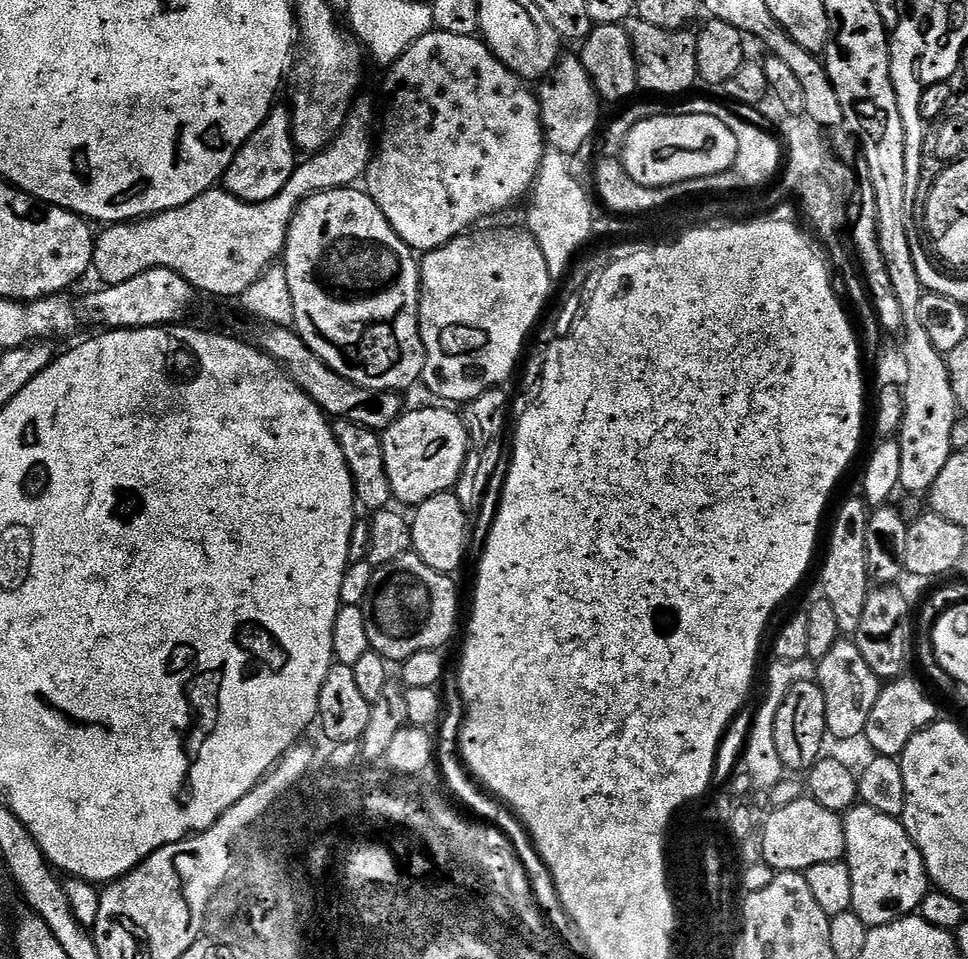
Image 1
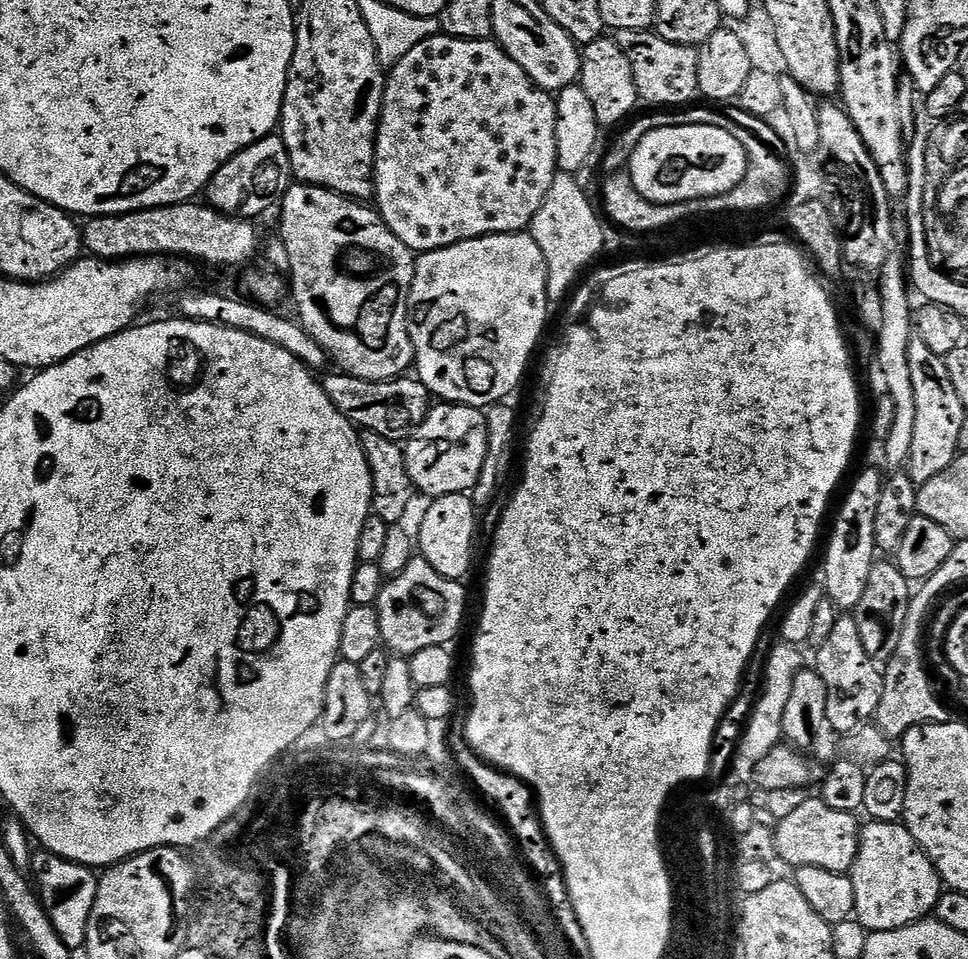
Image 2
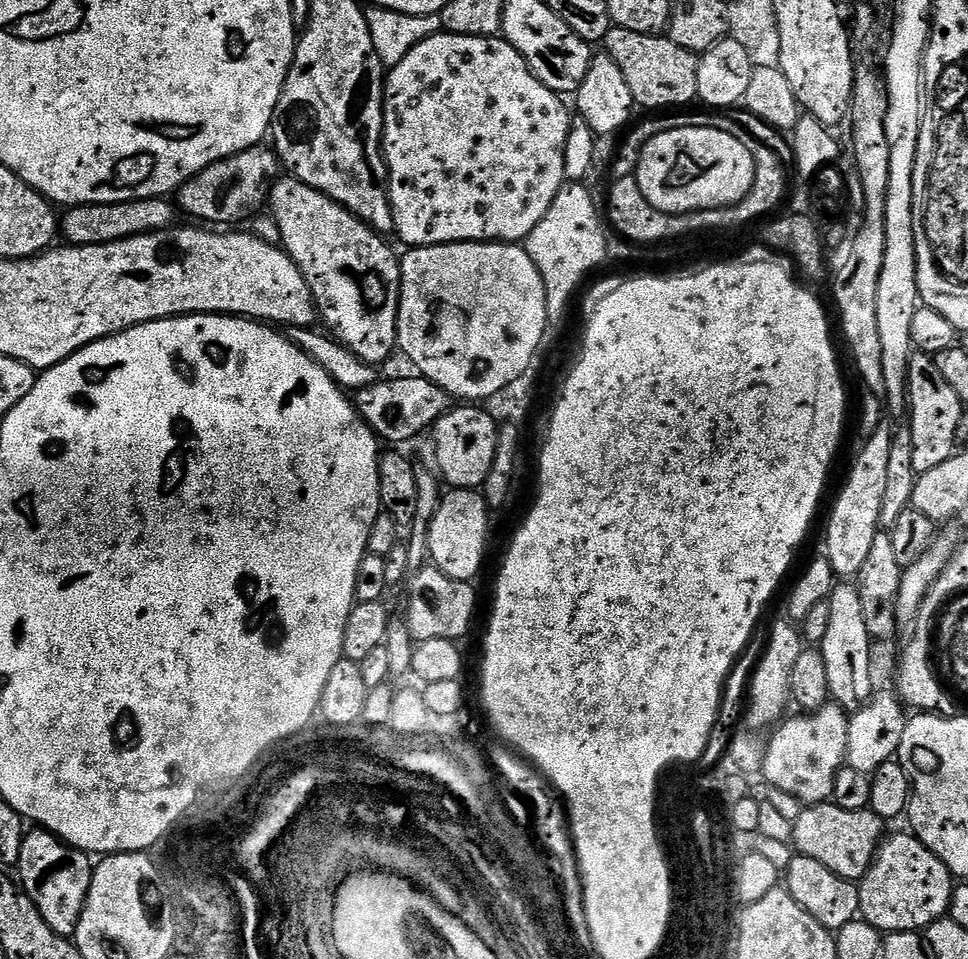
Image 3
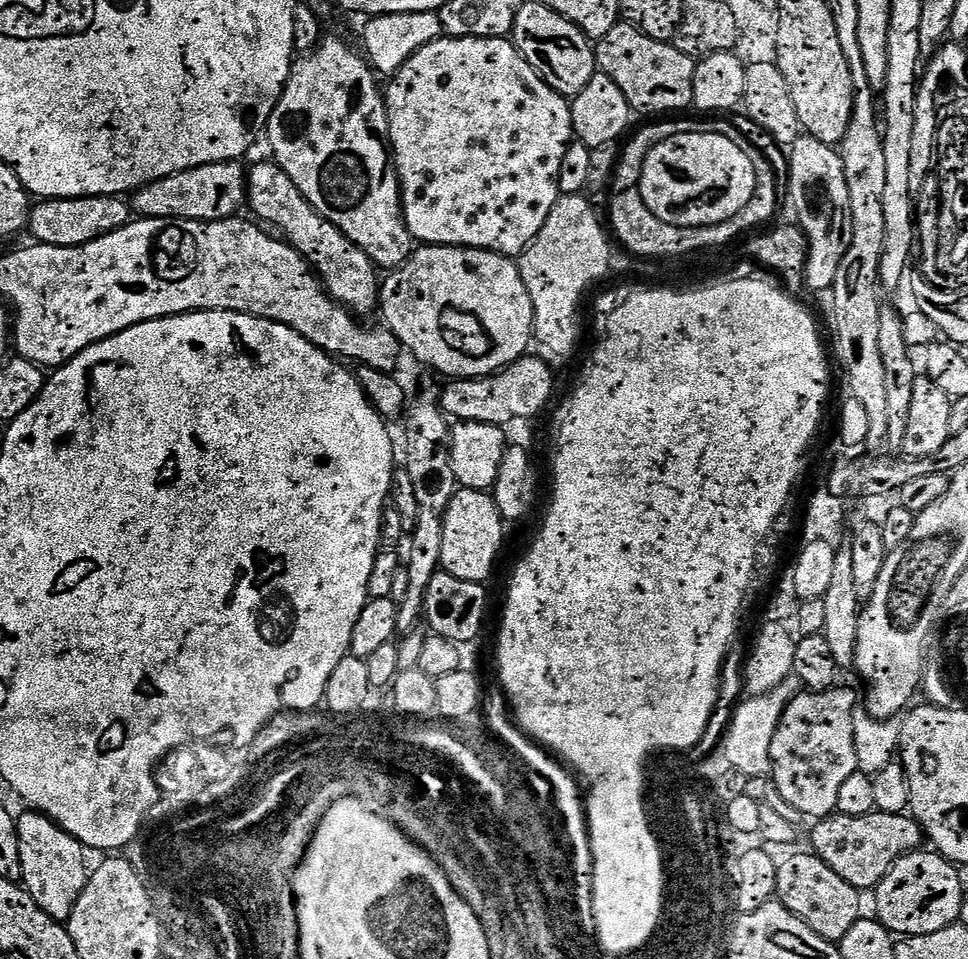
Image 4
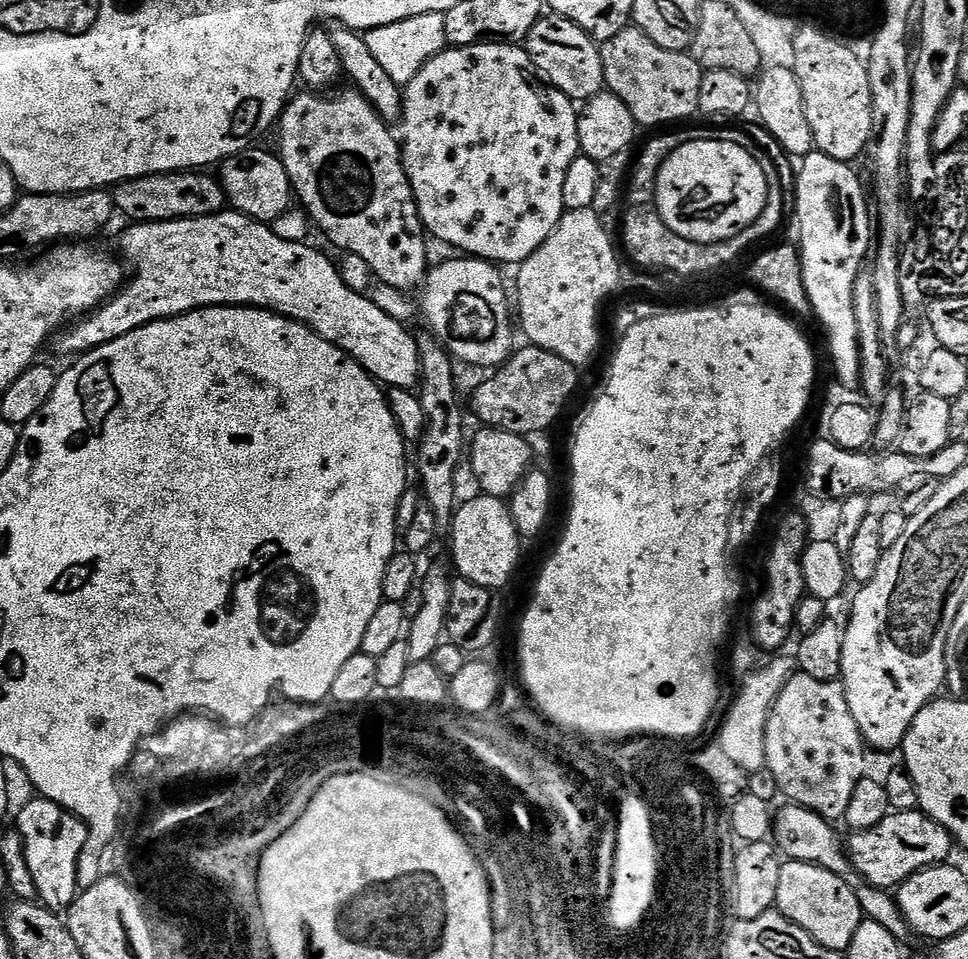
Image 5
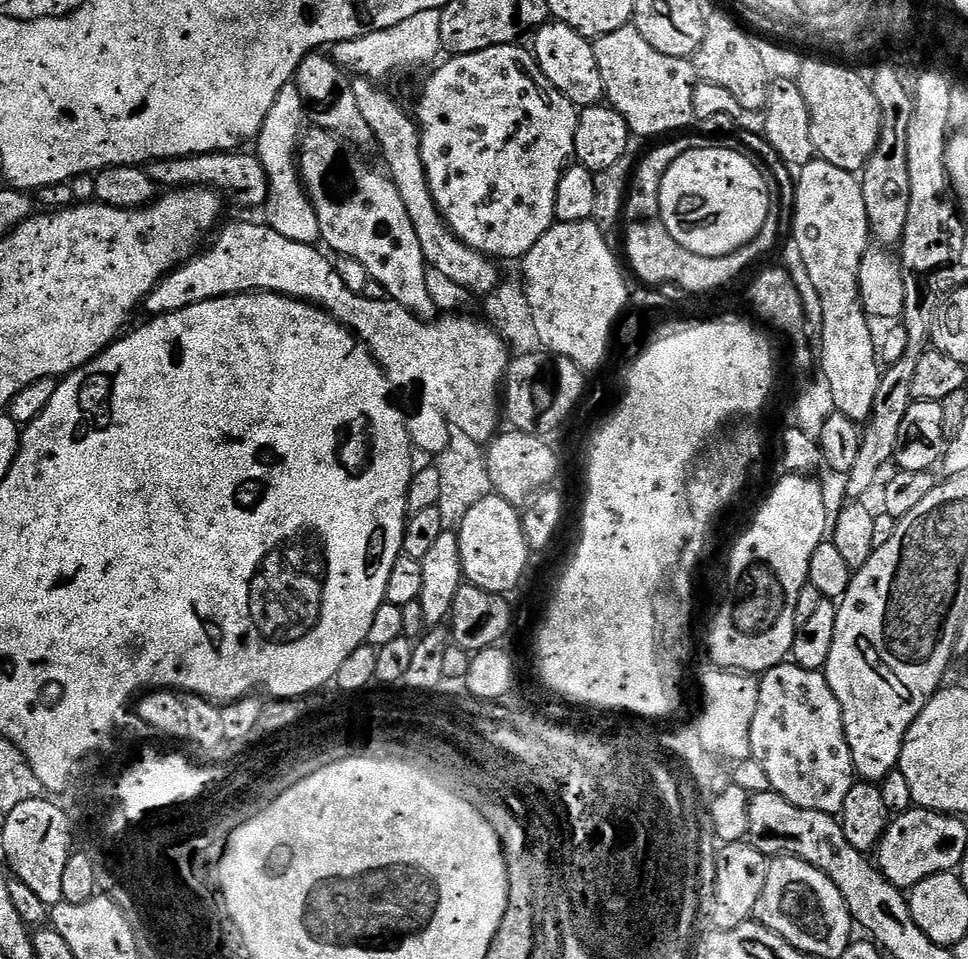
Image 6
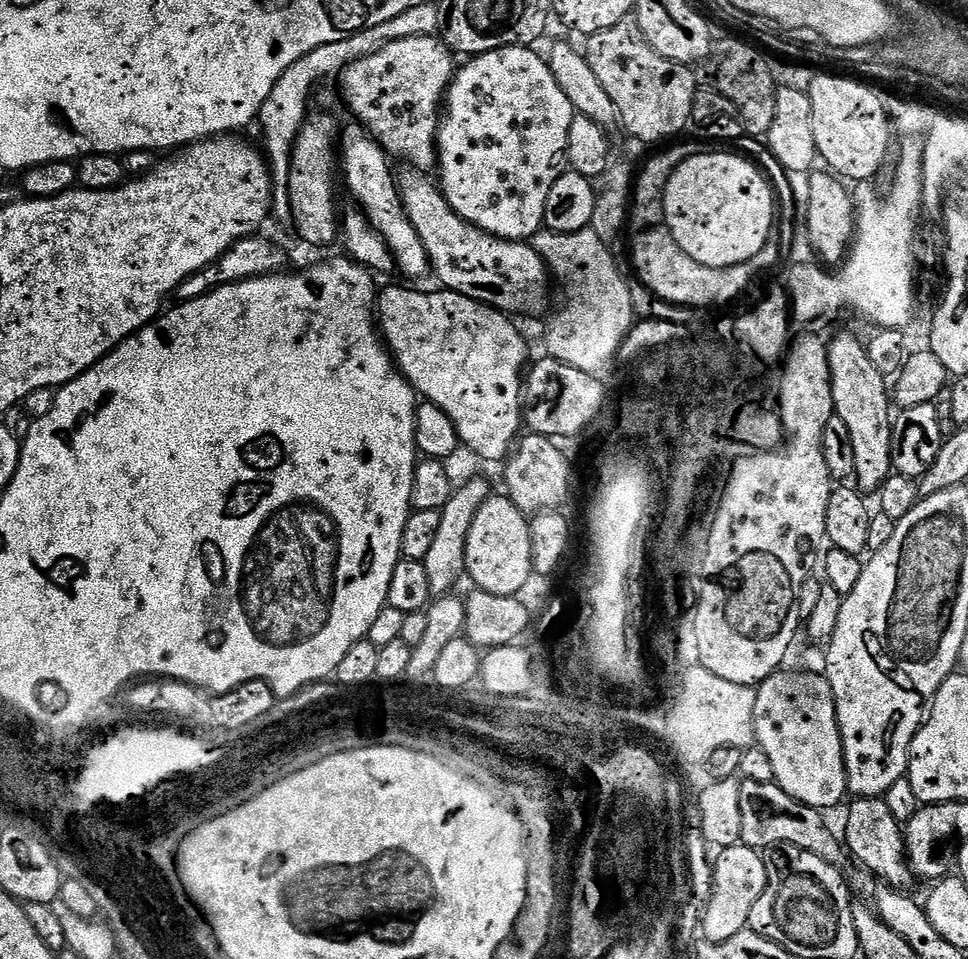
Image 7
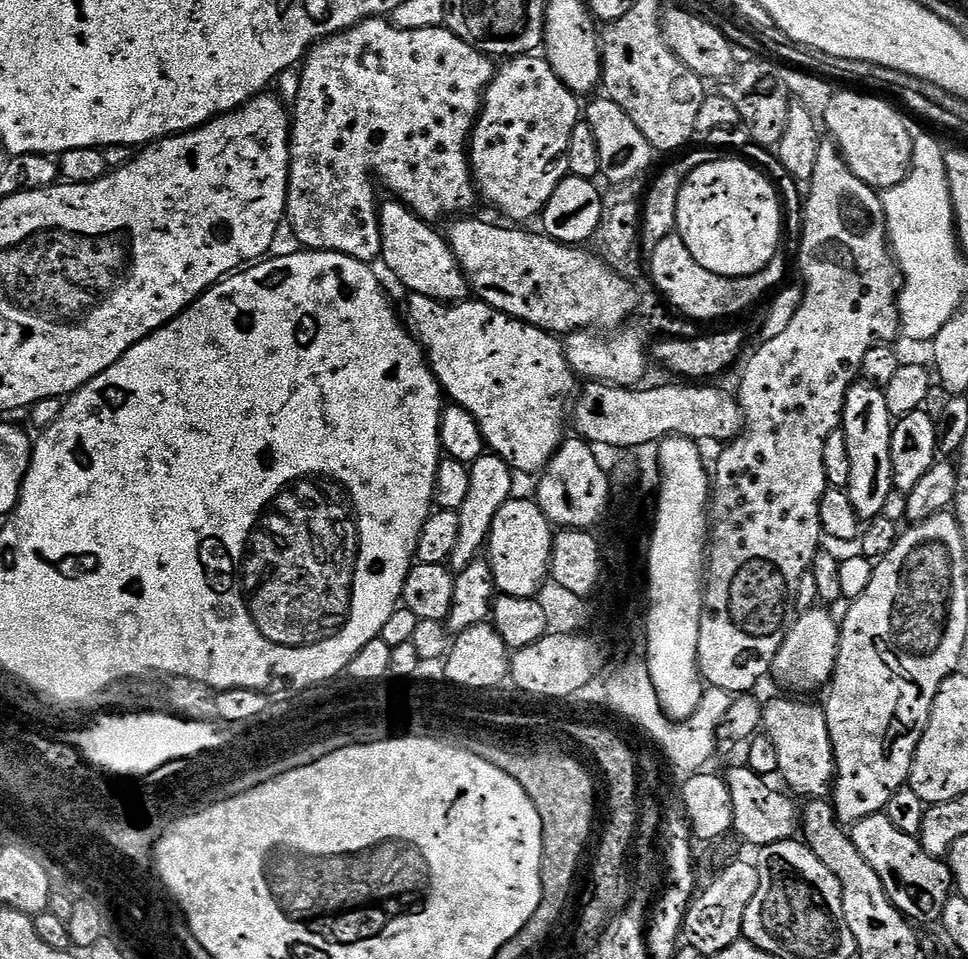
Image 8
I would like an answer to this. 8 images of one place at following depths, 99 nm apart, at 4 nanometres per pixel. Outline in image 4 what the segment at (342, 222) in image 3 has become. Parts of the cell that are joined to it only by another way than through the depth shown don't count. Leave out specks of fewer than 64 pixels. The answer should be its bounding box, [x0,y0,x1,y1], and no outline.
[247,162,381,313]

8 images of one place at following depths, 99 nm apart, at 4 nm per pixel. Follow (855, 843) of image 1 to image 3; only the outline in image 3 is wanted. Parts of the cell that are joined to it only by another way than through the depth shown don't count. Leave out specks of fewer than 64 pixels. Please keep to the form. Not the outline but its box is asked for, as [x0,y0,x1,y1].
[858,834,952,934]

